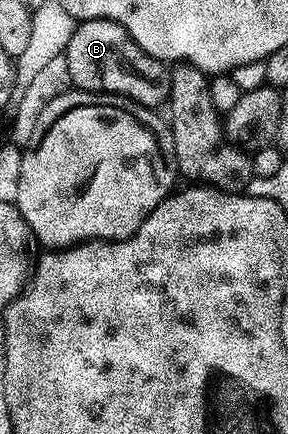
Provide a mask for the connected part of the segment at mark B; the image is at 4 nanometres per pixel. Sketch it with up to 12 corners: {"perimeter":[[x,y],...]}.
{"perimeter":[[82,21],[64,55],[72,85],[150,108],[170,67],[118,22]]}

